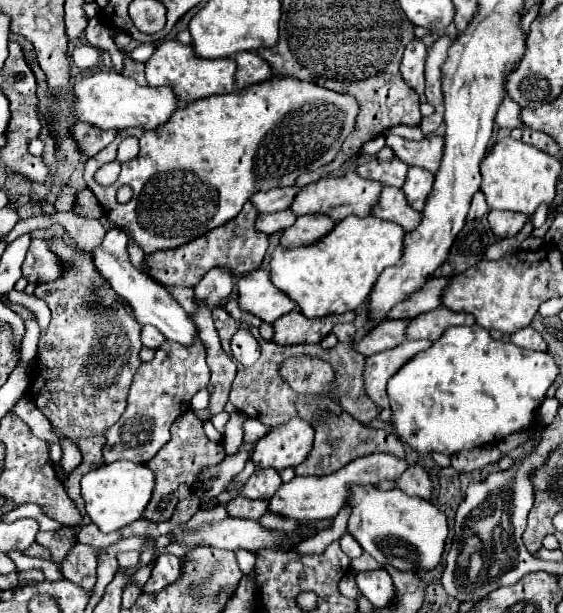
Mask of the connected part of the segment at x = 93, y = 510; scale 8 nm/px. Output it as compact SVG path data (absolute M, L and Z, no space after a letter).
M117 460L89 470L81 478L81 496L85 500L87 516L101 532L115 532L141 518L147 502L151 500L151 490L155 486L151 470L145 464L135 464L129 460Z

